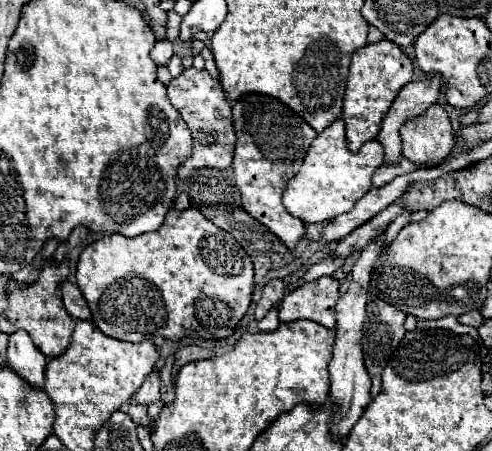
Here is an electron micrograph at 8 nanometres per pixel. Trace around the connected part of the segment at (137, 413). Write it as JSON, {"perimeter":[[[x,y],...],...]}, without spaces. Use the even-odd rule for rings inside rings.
{"perimeter":[[[130,401],[130,411],[128,411],[128,415],[134,419],[134,423],[136,425],[144,425],[148,431],[154,431],[154,419],[152,417],[148,417],[148,409],[146,407],[142,407],[142,405],[138,405],[136,401]]]}

